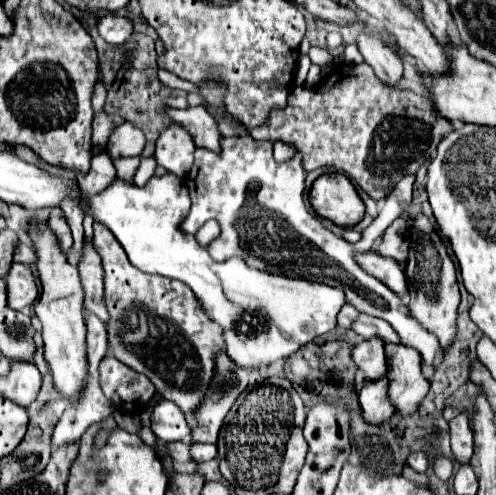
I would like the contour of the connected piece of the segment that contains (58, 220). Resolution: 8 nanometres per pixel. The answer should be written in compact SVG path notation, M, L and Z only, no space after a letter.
M52 207L50 209L50 217L48 217L48 225L52 231L56 231L56 237L60 239L60 245L64 251L68 251L72 247L72 233L68 231L68 223L64 219L64 211L60 207Z

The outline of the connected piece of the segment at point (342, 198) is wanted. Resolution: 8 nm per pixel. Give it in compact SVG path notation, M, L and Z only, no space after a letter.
M330 173L330 175L320 175L312 189L310 189L310 205L314 209L316 215L324 217L324 219L330 219L334 225L338 227L354 227L362 221L364 217L364 203L356 191L356 187L352 185L352 181L346 177L346 175L340 175L340 173Z

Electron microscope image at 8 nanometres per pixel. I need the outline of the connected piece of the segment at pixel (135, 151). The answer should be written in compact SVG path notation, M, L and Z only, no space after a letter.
M128 121L122 123L120 127L116 127L114 133L108 139L108 149L112 151L114 159L140 155L144 145L146 145L144 133L138 127L134 127L132 123L128 123Z

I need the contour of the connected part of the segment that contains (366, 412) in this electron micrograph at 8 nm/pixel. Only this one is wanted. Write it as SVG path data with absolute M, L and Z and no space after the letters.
M386 377L376 379L376 381L366 379L358 389L358 399L360 399L362 417L366 423L382 425L394 413L394 405L388 399L388 379Z

